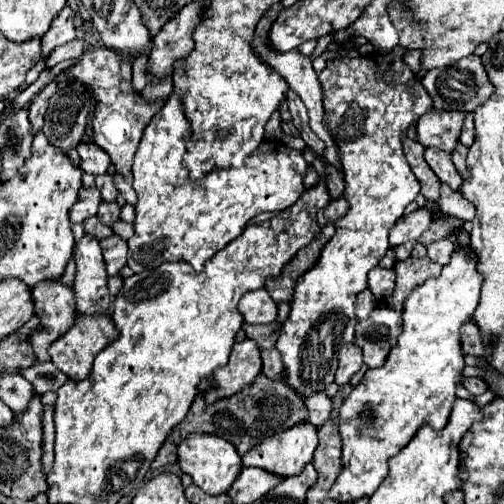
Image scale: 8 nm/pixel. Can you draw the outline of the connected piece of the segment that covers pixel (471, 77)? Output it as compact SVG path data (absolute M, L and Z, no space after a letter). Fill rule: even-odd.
M471 54L451 66L445 68L433 68L423 76L423 86L433 98L435 108L441 110L465 110L465 112L475 112L489 96L493 96L495 88L489 84L489 76L485 76L485 66L481 64L481 58L477 54Z

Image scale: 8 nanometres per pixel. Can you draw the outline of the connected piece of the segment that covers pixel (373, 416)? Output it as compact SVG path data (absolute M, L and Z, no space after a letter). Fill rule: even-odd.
M457 244L441 274L425 280L409 294L403 308L403 332L385 364L367 370L361 384L353 388L339 410L343 472L329 490L329 498L347 502L371 496L387 476L387 460L409 444L419 426L429 424L441 430L447 424L455 390L463 382L461 326L471 320L479 304L481 284L477 254L471 246Z

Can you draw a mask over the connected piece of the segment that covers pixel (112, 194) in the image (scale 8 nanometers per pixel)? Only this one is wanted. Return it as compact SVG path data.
M103 174L103 176L97 176L97 188L101 192L101 200L109 200L109 202L115 202L117 200L117 188L115 188L115 182L113 182L113 176L109 174Z

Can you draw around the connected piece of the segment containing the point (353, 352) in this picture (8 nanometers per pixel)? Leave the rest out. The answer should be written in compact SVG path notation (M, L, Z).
M343 344L339 350L339 368L335 372L335 384L347 386L351 376L361 368L361 364L361 348L357 348L355 344Z

